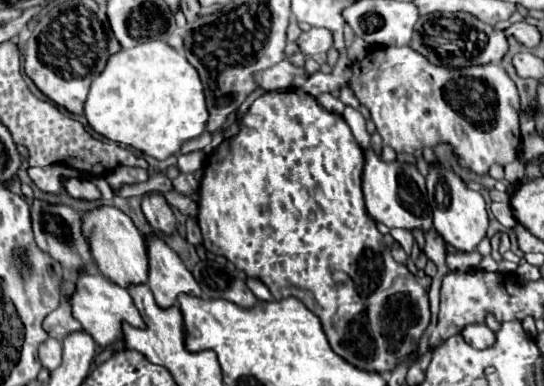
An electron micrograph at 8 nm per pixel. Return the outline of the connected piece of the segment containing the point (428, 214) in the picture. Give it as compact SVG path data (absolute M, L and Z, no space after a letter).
M368 148L364 156L366 156L366 164L362 174L362 192L368 212L388 228L428 232L432 228L432 210L426 202L424 176L416 170L416 166L398 160L384 162L374 154L372 148Z

